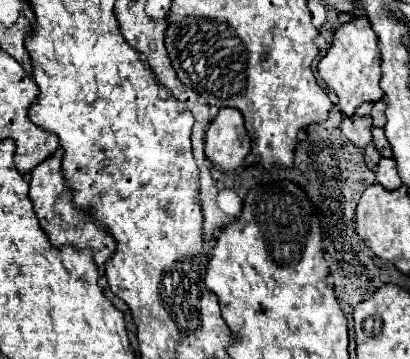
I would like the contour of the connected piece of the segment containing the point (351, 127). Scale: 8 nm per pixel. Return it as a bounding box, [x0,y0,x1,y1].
[341,104,371,146]

